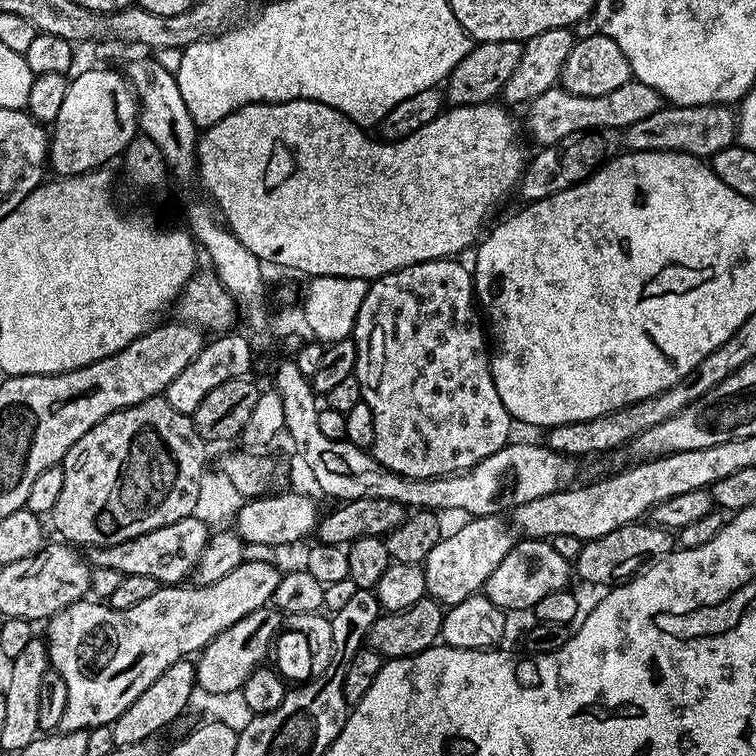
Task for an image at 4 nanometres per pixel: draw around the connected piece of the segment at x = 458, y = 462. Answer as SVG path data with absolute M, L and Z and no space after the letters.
M456 258L443 260L427 260L414 266L406 266L394 270L390 274L378 277L368 286L366 298L362 298L362 310L358 310L358 318L352 326L350 339L356 343L356 381L360 383L360 399L363 404L370 406L374 414L374 442L370 455L379 464L386 466L392 472L397 472L410 478L434 478L435 476L453 476L455 472L465 472L473 468L482 458L490 458L498 450L509 443L514 427L511 414L502 406L502 398L498 398L498 390L492 377L492 361L490 359L490 344L486 339L486 328L474 299L474 276L460 265Z

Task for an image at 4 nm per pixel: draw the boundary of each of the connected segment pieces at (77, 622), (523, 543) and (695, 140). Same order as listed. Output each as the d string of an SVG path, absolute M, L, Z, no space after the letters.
M251 560L240 564L238 570L234 570L231 574L226 574L226 578L221 578L218 582L210 582L210 586L161 586L154 594L150 594L150 598L146 598L143 602L138 602L138 606L130 606L126 610L118 610L110 607L106 602L85 598L66 606L58 614L54 614L46 624L48 627L46 643L51 671L60 675L62 682L66 682L66 714L62 714L59 731L73 732L74 730L97 728L103 724L112 725L120 717L122 710L126 710L126 706L130 706L130 702L134 702L134 698L138 698L138 694L142 694L142 690L146 690L146 686L150 686L150 682L154 682L154 678L158 678L158 674L162 674L162 670L166 670L166 666L174 666L174 662L199 653L200 649L206 647L218 633L234 626L234 622L238 622L238 618L246 618L246 614L254 614L254 610L265 607L271 601L274 590L278 590L282 572L268 560Z
M520 538L513 543L510 554L506 554L502 562L498 562L494 574L486 578L482 592L490 598L490 602L494 602L494 606L509 613L520 612L523 608L532 610L539 600L546 598L546 594L554 594L554 590L569 587L568 572L570 576L570 561L562 558L562 554L554 550L552 543L546 540Z
M668 104L622 132L623 147L630 152L685 152L701 158L710 158L718 150L726 150L735 139L736 114L727 104Z

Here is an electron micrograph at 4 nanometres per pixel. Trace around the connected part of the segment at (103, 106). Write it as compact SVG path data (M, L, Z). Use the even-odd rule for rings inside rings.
M88 68L85 72L74 75L68 81L66 98L58 109L58 118L51 121L48 141L48 164L57 177L77 176L83 172L94 172L105 167L115 156L123 157L128 145L138 136L140 110L136 93L127 75L111 72L108 68Z

